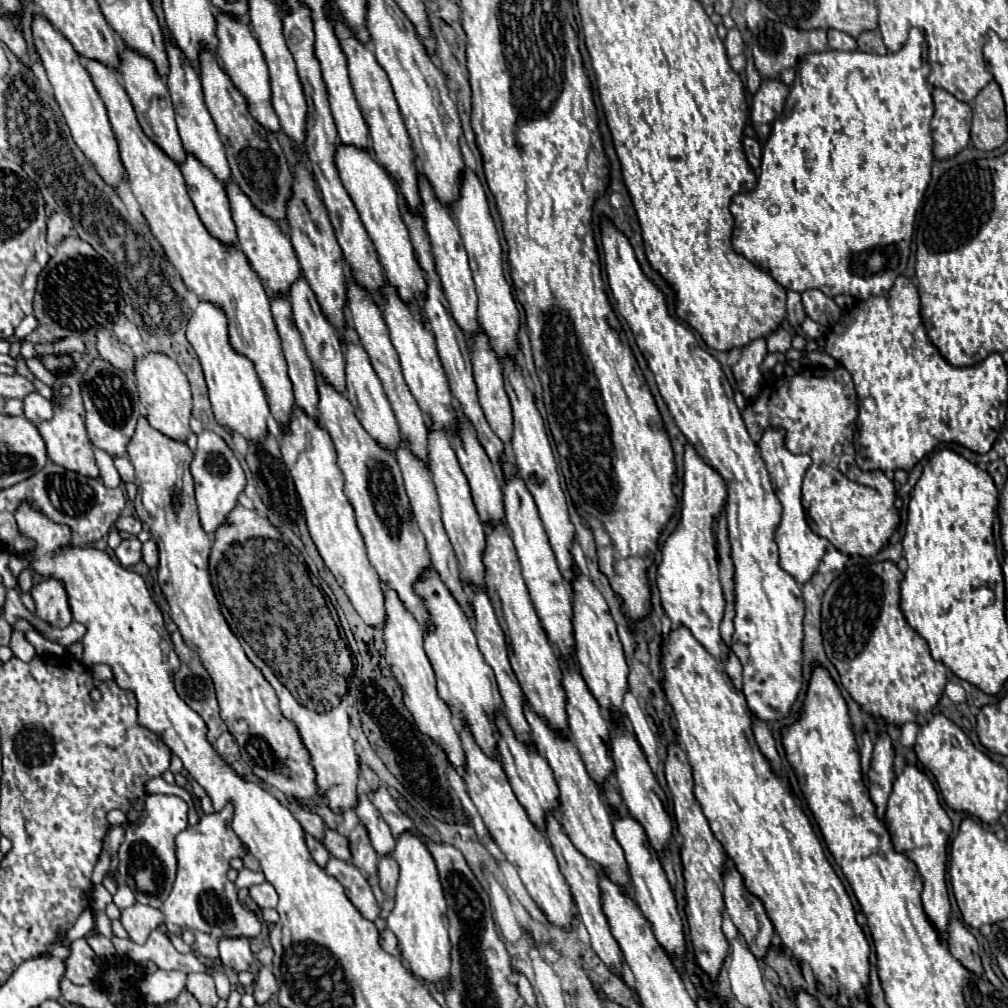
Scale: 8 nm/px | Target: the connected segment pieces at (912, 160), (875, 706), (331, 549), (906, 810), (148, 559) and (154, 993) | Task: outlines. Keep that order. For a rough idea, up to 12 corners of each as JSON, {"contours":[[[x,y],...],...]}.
{"contours":[[[899,52],[805,54],[731,202],[785,290],[887,294],[931,180]],[[891,560],[823,596],[823,646],[863,710],[927,722],[947,668],[899,608]],[[281,434],[311,540],[361,620],[387,620],[331,436]],[[905,764],[885,822],[923,878],[925,914],[943,934],[951,818],[931,778]],[[153,540],[143,544],[143,562],[155,568],[159,562],[157,544]],[[157,970],[139,982],[149,1004],[165,1004],[185,988],[181,970]]]}

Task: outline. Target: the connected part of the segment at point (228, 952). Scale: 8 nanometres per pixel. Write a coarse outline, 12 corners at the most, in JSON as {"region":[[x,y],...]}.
{"region":[[223,938],[223,966],[249,970],[253,954],[245,938]]}

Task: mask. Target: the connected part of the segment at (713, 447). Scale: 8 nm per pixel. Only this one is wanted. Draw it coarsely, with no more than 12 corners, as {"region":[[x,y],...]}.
{"region":[[601,216],[621,316],[679,430],[727,482],[743,694],[801,690],[803,598],[781,502],[723,366]]}

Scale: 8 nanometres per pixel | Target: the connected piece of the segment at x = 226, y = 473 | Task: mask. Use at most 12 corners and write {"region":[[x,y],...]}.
{"region":[[209,430],[191,462],[205,532],[227,518],[245,488],[229,446]]}

